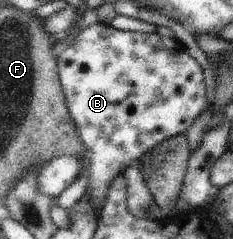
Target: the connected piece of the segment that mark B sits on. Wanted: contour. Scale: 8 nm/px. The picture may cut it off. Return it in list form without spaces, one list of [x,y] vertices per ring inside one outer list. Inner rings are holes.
[[[96,23],[57,54],[66,102],[89,156],[86,196],[99,216],[115,176],[155,144],[186,132],[207,106],[204,70],[174,36],[121,31]]]

